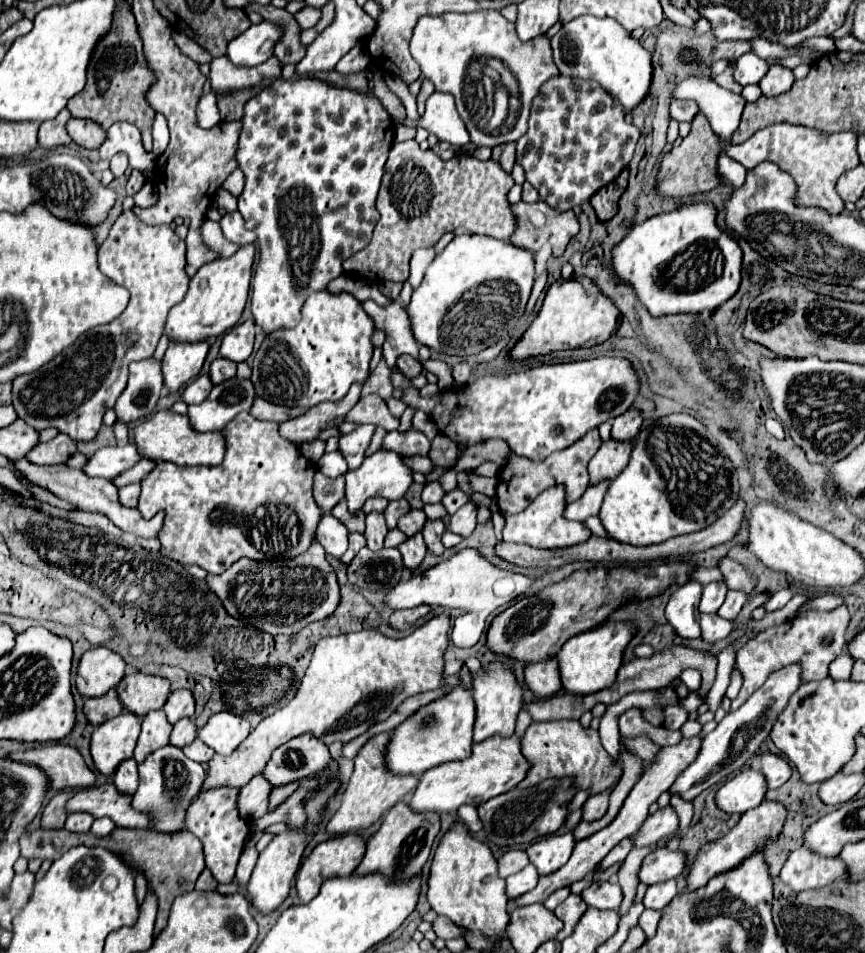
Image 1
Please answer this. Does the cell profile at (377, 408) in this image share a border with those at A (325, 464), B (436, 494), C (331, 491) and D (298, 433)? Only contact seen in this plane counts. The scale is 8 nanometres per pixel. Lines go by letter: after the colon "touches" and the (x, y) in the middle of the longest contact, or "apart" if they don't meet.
A: apart
B: apart
C: apart
D: touches (352, 407)

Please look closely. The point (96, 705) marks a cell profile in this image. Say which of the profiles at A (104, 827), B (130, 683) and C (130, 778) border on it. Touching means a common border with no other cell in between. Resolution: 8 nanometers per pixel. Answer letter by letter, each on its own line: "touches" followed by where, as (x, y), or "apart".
A: apart
B: touches (120, 699)
C: apart

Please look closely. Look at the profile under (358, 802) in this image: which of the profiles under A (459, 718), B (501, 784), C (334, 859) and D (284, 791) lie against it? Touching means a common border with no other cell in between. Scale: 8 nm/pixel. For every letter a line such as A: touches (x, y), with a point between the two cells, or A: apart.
A: touches (384, 763)
B: touches (415, 787)
C: touches (345, 834)
D: apart

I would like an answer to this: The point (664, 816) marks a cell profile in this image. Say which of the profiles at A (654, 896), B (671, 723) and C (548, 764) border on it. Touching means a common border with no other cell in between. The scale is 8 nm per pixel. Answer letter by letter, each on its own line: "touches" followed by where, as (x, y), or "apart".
A: apart
B: apart
C: apart

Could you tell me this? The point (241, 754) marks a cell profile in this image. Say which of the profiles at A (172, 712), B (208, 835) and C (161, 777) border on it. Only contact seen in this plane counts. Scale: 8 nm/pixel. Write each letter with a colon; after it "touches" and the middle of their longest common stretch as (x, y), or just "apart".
A: apart
B: touches (220, 787)
C: touches (204, 779)

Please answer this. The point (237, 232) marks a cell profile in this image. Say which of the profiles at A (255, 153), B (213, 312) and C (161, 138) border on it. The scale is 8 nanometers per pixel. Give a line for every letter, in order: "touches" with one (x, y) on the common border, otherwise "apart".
A: touches (246, 227)
B: touches (247, 244)
C: apart

